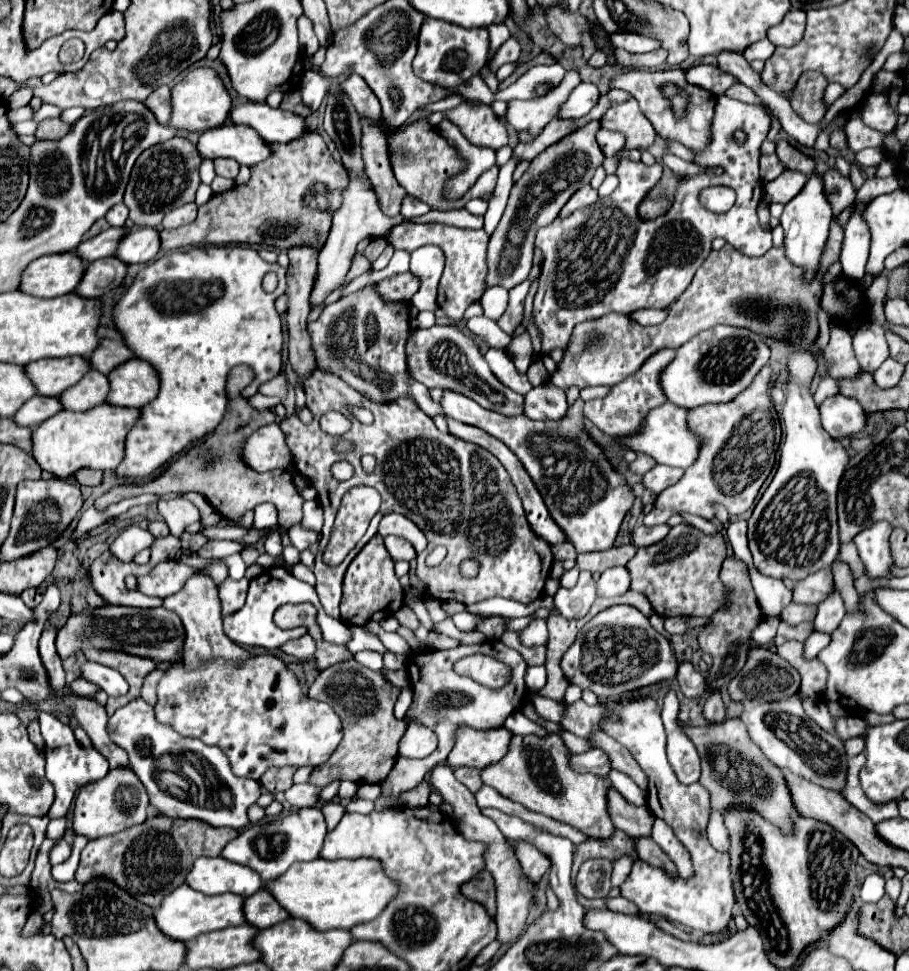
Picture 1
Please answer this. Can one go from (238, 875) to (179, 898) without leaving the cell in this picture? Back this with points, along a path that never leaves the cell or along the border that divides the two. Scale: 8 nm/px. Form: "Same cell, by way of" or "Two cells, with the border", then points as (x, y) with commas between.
Two cells, with the border (186, 883), (186, 885), (191, 886), (192, 889), (198, 890), (200, 893), (206, 895), (233, 893), (240, 895), (240, 897), (245, 897), (246, 899)

